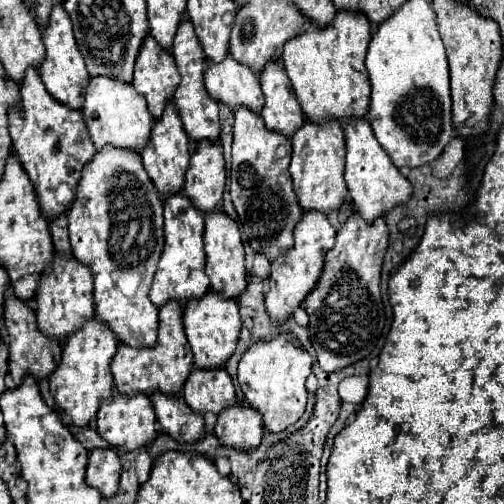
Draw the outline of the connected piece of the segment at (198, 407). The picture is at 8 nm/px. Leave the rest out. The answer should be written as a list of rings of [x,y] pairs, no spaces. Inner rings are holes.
[[[193,369],[183,387],[183,399],[193,413],[205,415],[207,411],[219,415],[229,405],[235,405],[235,389],[227,371],[201,373]]]

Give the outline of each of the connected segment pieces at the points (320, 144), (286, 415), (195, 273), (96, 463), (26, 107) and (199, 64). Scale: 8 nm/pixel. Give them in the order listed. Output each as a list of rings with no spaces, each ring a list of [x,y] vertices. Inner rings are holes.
[[[307,121],[293,135],[293,155],[291,155],[289,171],[293,177],[295,193],[299,197],[299,205],[303,209],[319,211],[325,215],[329,215],[331,211],[339,211],[347,195],[343,169],[345,169],[345,137],[337,121],[329,121],[321,125]]]
[[[285,333],[275,337],[273,341],[259,341],[251,345],[243,359],[239,361],[239,385],[245,395],[245,401],[251,409],[259,411],[263,417],[263,427],[271,433],[285,431],[289,425],[297,423],[305,413],[307,405],[307,387],[305,381],[311,375],[311,355],[297,343],[289,341]]]
[[[183,193],[169,195],[163,203],[165,207],[165,247],[153,277],[153,287],[149,291],[151,303],[161,309],[167,301],[187,303],[191,299],[201,299],[209,291],[209,279],[205,277],[205,251],[203,251],[203,231],[205,223],[201,213],[189,205]]]
[[[95,449],[89,453],[89,465],[87,465],[87,485],[99,489],[103,497],[113,497],[119,489],[119,477],[121,477],[121,463],[113,449]]]
[[[27,69],[25,73],[21,85],[21,107],[23,113],[19,109],[11,109],[9,113],[9,131],[13,139],[13,149],[21,161],[21,167],[25,169],[35,187],[43,217],[47,221],[53,221],[61,213],[65,213],[65,207],[59,205],[59,201],[55,199],[55,189],[61,183],[77,187],[83,167],[93,159],[95,147],[89,139],[83,115],[55,101],[47,93],[35,69]]]
[[[183,21],[177,35],[175,35],[175,43],[173,43],[173,57],[175,57],[175,63],[177,63],[177,69],[179,69],[179,75],[181,75],[181,83],[175,91],[175,109],[183,121],[183,127],[185,127],[185,133],[189,135],[191,141],[213,141],[217,143],[219,141],[219,133],[221,133],[221,123],[219,123],[219,107],[217,103],[209,97],[207,89],[205,89],[205,81],[203,81],[203,75],[205,75],[205,69],[207,69],[207,59],[203,55],[203,49],[193,33],[193,25],[191,21]]]

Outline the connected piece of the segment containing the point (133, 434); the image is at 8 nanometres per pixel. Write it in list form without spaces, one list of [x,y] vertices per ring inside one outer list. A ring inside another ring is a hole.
[[[117,395],[113,397],[113,401],[105,401],[105,405],[101,405],[97,413],[97,433],[113,449],[121,449],[125,453],[153,443],[157,437],[157,429],[155,429],[155,411],[149,397],[147,395],[133,395],[133,397]]]

